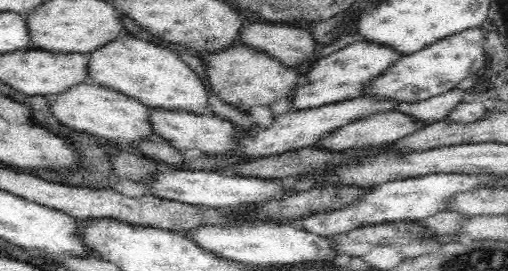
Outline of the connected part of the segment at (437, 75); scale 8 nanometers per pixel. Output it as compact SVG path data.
M480 28L461 31L446 39L441 39L411 55L402 56L397 63L391 64L381 76L375 77L369 84L362 86L362 97L372 97L374 101L379 101L379 99L380 101L385 101L385 99L388 99L388 101L409 103L447 93L447 91L451 91L454 87L457 87L461 81L475 75L485 66L487 56L485 55L484 46L485 35Z

